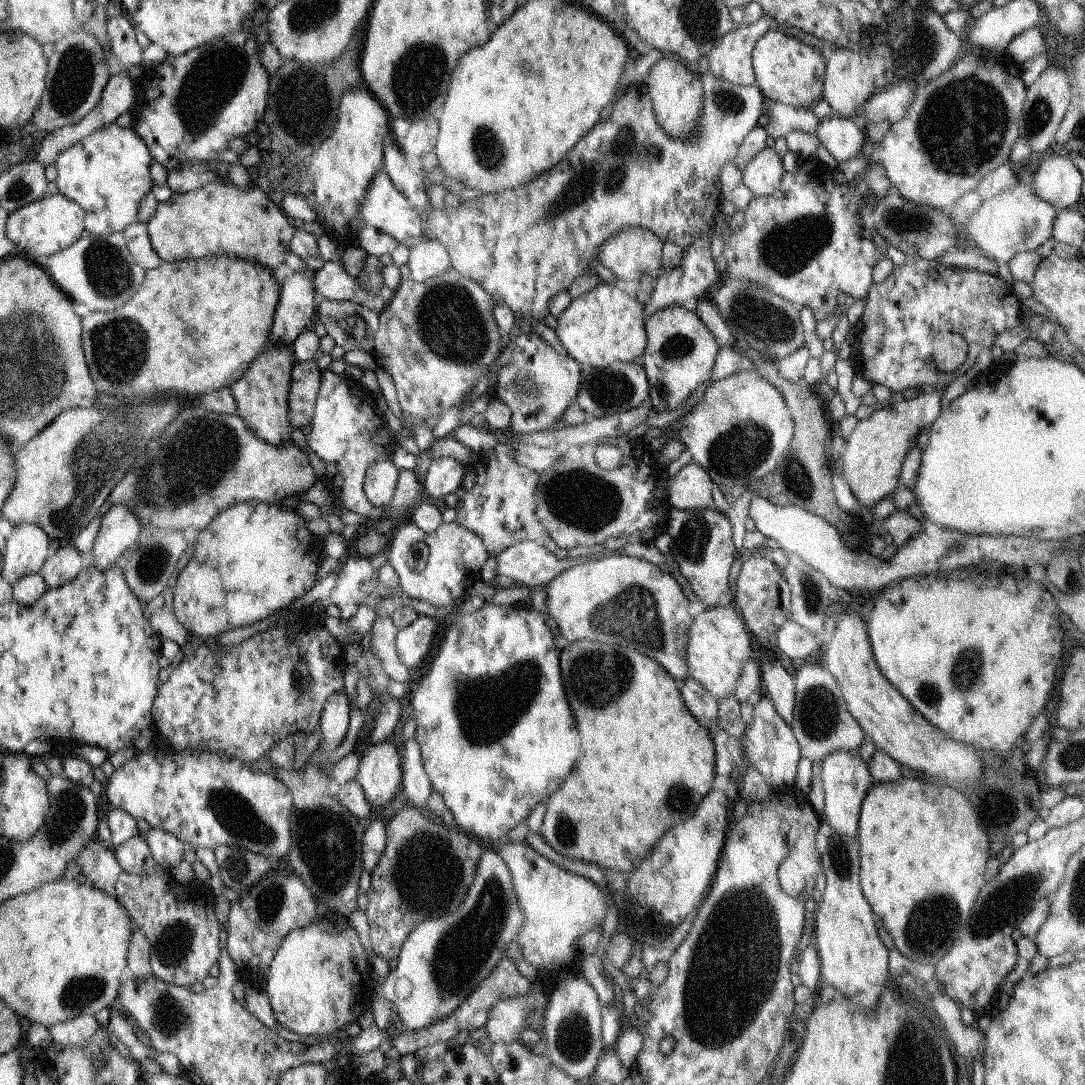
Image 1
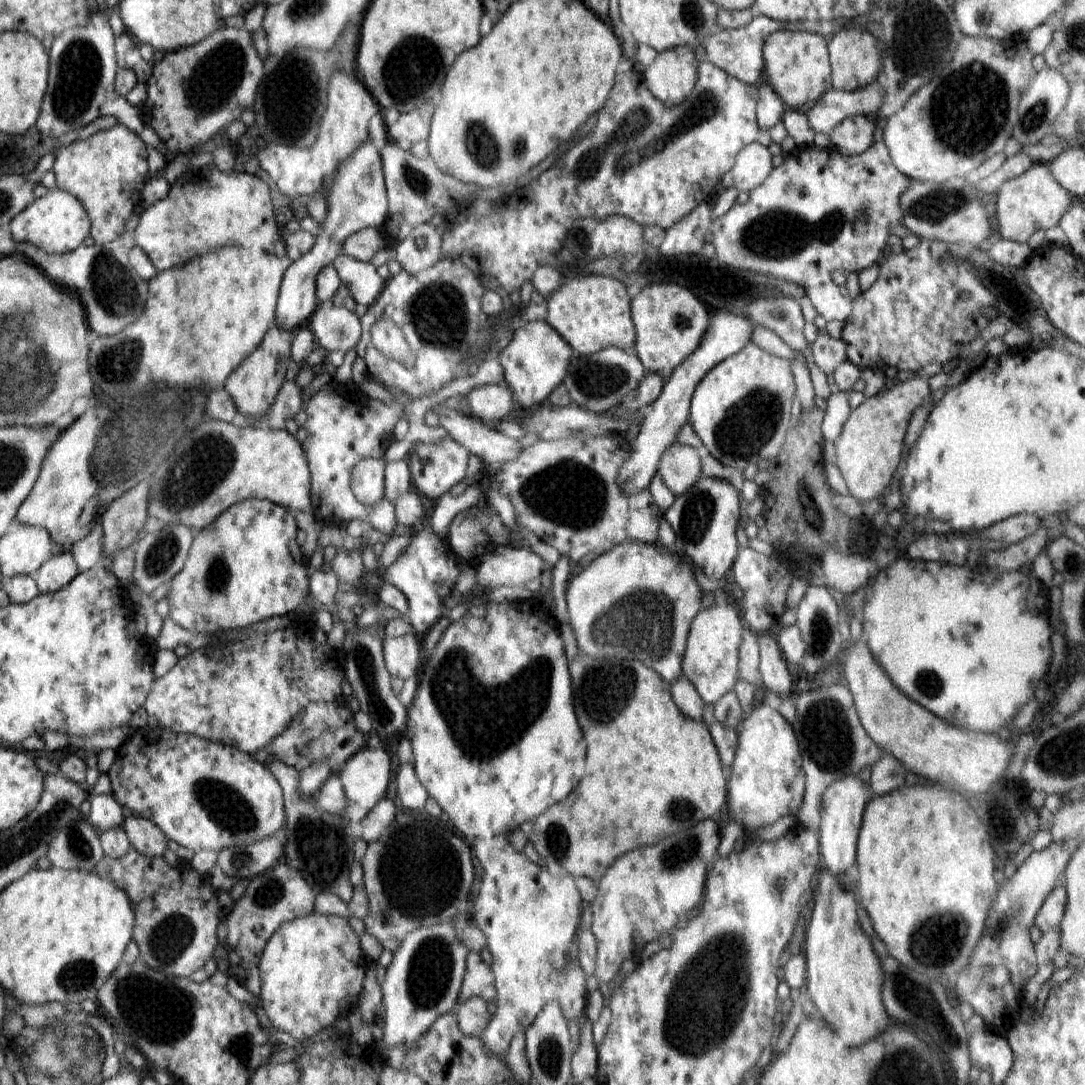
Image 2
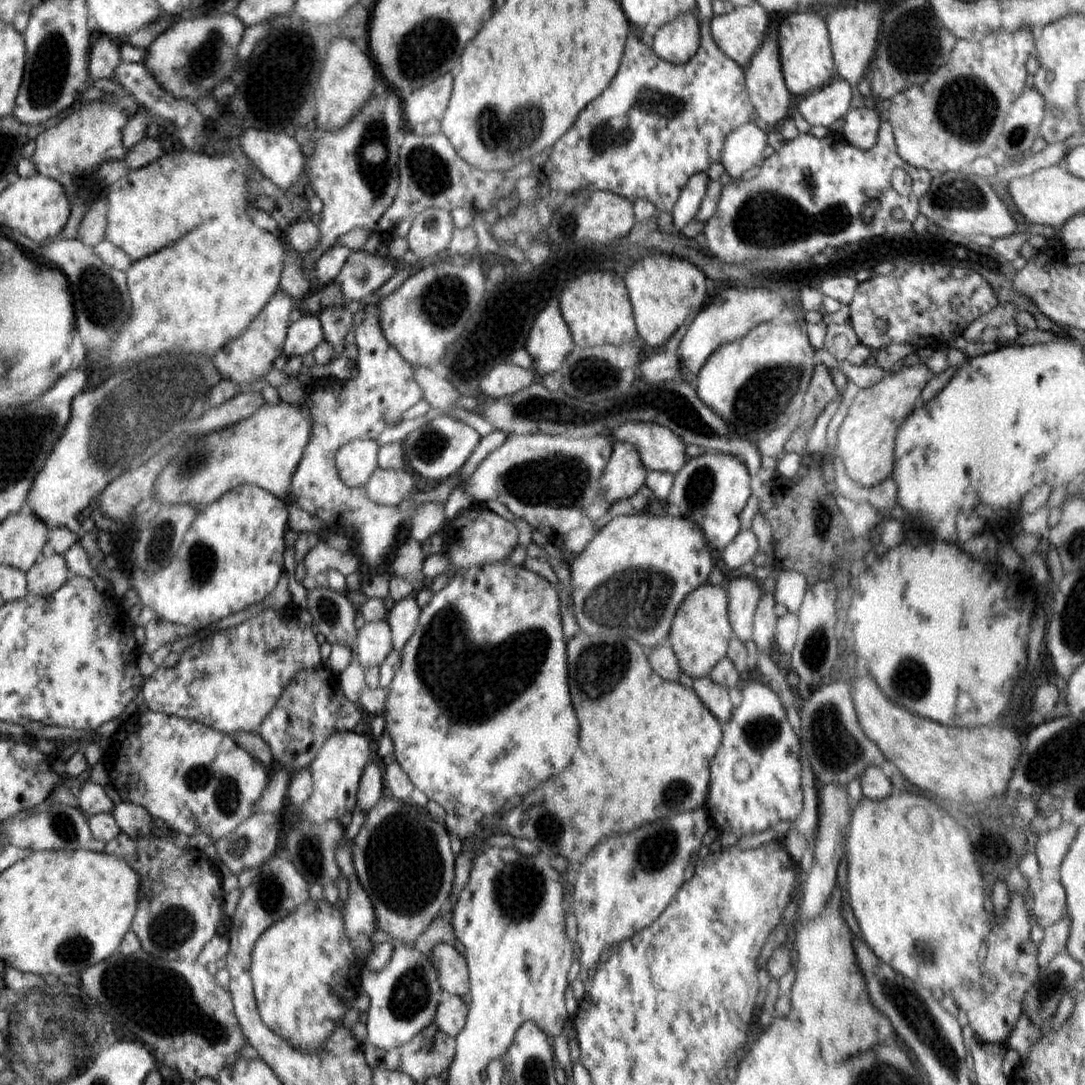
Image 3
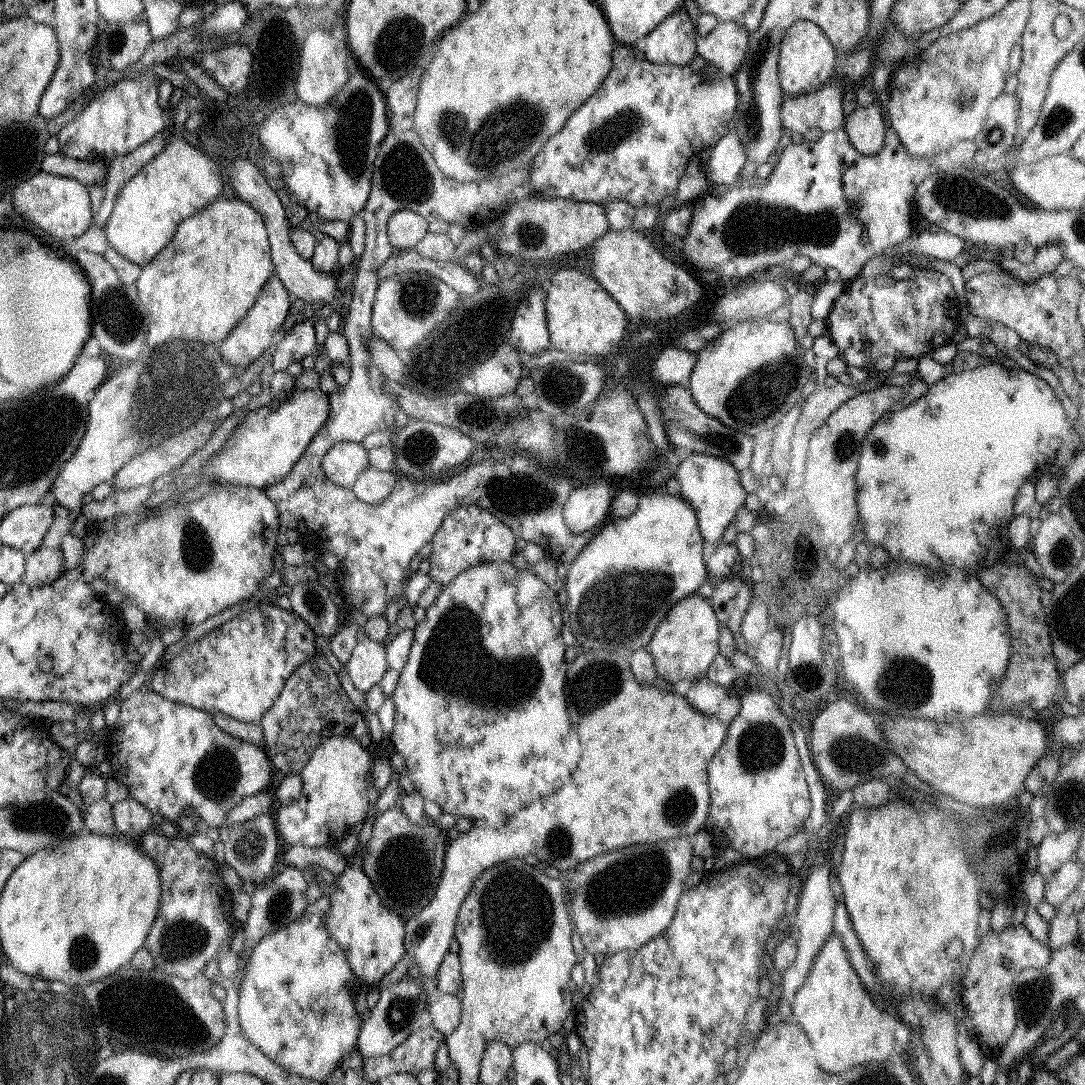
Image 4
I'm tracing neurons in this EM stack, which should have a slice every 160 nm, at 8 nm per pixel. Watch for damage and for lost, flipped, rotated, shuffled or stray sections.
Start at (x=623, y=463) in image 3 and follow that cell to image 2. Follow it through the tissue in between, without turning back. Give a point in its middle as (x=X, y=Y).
(x=728, y=334)

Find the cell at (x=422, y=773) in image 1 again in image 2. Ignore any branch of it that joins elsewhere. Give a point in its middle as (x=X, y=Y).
(x=414, y=795)

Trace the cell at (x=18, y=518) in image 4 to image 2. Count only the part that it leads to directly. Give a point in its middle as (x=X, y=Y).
(x=24, y=548)

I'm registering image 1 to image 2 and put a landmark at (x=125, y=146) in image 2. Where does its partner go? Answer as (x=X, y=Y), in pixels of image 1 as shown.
(x=124, y=138)

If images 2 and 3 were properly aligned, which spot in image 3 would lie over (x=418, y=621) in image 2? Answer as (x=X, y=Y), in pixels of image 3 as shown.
(x=410, y=603)

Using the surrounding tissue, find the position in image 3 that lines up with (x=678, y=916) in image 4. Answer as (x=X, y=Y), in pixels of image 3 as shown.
(x=670, y=904)

